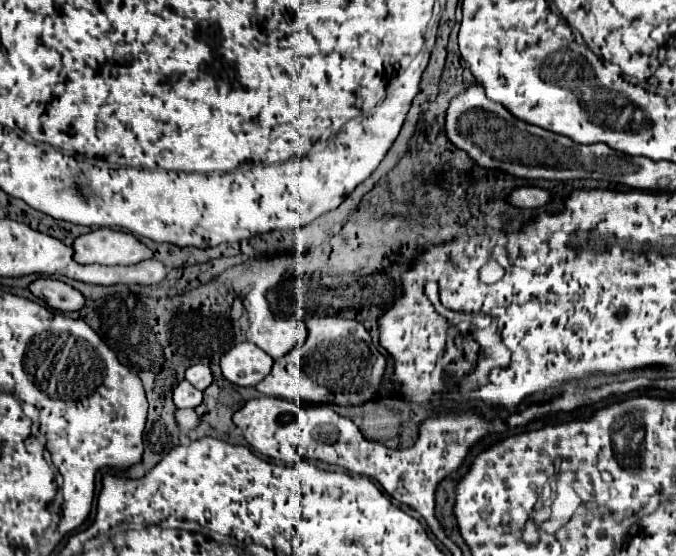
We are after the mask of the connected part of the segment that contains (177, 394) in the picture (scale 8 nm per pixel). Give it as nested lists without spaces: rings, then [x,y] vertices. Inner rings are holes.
[[[187,380],[179,382],[177,388],[173,390],[173,402],[177,408],[197,408],[201,400],[203,400],[203,394],[197,388],[193,388]]]

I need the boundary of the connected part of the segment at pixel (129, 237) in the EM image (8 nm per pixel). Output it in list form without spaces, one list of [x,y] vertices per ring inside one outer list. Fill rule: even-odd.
[[[99,228],[79,236],[73,242],[73,248],[75,260],[79,264],[131,266],[139,264],[141,260],[153,258],[153,252],[133,234],[111,228]]]

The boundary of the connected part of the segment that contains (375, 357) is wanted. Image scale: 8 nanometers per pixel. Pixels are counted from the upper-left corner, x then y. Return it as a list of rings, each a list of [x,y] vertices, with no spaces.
[[[313,316],[305,320],[307,340],[297,344],[289,354],[273,362],[273,370],[255,388],[265,396],[307,400],[315,404],[357,406],[373,400],[381,388],[385,356],[371,340],[369,332],[355,320],[339,316]]]

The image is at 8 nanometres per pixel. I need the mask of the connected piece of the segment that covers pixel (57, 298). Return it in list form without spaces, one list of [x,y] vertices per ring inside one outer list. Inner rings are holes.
[[[37,278],[29,284],[29,290],[33,292],[35,298],[43,300],[49,308],[61,310],[61,312],[73,312],[73,310],[83,308],[85,304],[83,294],[61,280]]]

